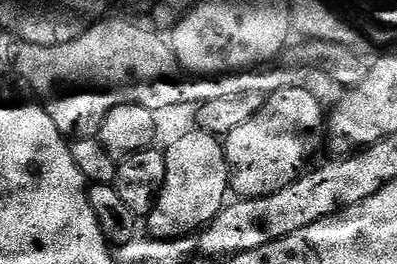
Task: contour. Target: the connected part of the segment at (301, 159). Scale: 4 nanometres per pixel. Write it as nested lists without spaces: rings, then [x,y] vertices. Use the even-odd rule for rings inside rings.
[[[297,86],[276,93],[265,103],[268,104],[265,108],[261,107],[256,115],[251,116],[242,126],[238,126],[238,130],[223,137],[222,143],[228,163],[228,183],[231,191],[239,199],[261,200],[263,196],[286,190],[286,186],[299,180],[305,169],[309,167],[308,159],[319,150],[320,144],[322,148],[322,141],[326,136],[326,108],[324,112],[319,98],[306,89],[307,87]]]

